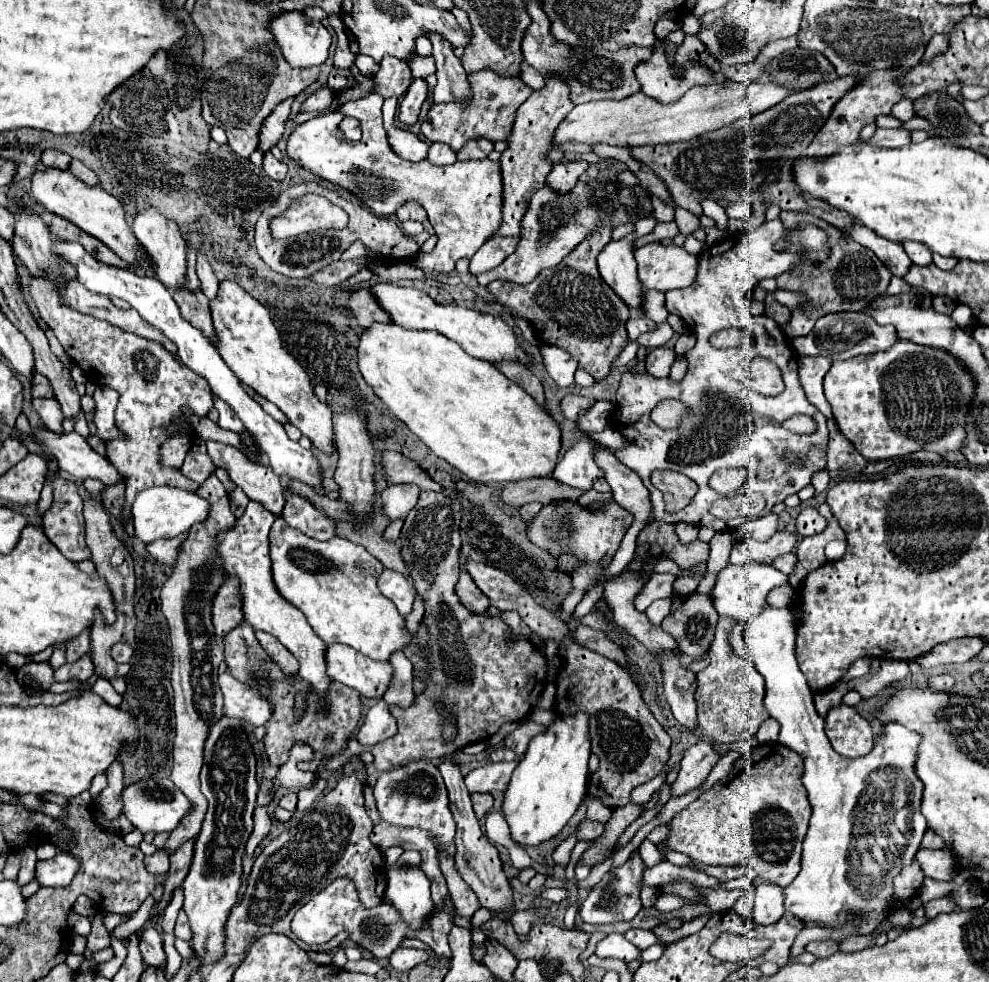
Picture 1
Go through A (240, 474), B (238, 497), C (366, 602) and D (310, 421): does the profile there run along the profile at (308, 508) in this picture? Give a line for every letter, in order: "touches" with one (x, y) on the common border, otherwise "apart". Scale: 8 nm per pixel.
A: touches (284, 504)
B: apart
C: touches (304, 532)
D: apart

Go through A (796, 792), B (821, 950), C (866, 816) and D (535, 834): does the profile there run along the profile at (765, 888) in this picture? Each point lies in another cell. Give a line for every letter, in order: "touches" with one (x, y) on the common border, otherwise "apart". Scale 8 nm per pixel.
A: touches (771, 882)
B: apart
C: touches (784, 899)
D: apart

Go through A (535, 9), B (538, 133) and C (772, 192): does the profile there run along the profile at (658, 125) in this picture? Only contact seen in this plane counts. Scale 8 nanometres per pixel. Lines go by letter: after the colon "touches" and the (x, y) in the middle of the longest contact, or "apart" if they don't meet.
A: touches (607, 98)
B: touches (559, 124)
C: touches (710, 130)

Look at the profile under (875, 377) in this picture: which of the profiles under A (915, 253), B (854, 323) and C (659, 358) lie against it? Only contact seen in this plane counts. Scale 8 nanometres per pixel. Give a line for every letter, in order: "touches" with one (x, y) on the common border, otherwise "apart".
A: apart
B: touches (866, 354)
C: apart

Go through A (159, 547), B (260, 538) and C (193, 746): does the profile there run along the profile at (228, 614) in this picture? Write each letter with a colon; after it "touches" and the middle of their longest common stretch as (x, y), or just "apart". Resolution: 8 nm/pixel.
A: apart
B: touches (237, 596)
C: touches (211, 614)

